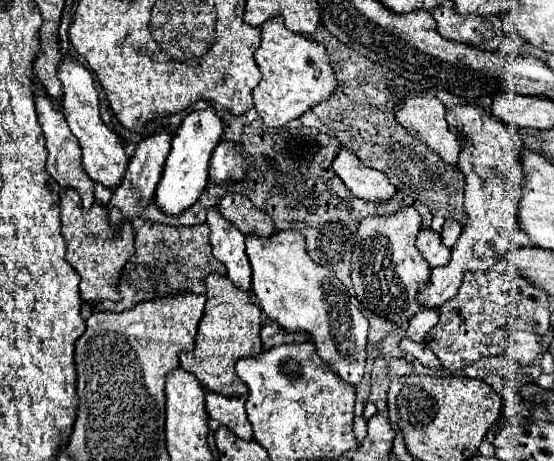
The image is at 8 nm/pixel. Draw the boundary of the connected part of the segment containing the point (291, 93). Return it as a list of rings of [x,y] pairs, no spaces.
[[[272,17],[260,25],[262,43],[254,53],[260,67],[262,81],[254,87],[254,107],[262,117],[264,125],[271,128],[282,127],[292,119],[304,115],[312,105],[330,97],[336,89],[336,77],[330,67],[328,53],[324,45],[306,39],[304,35],[292,33],[284,27],[282,17]]]

